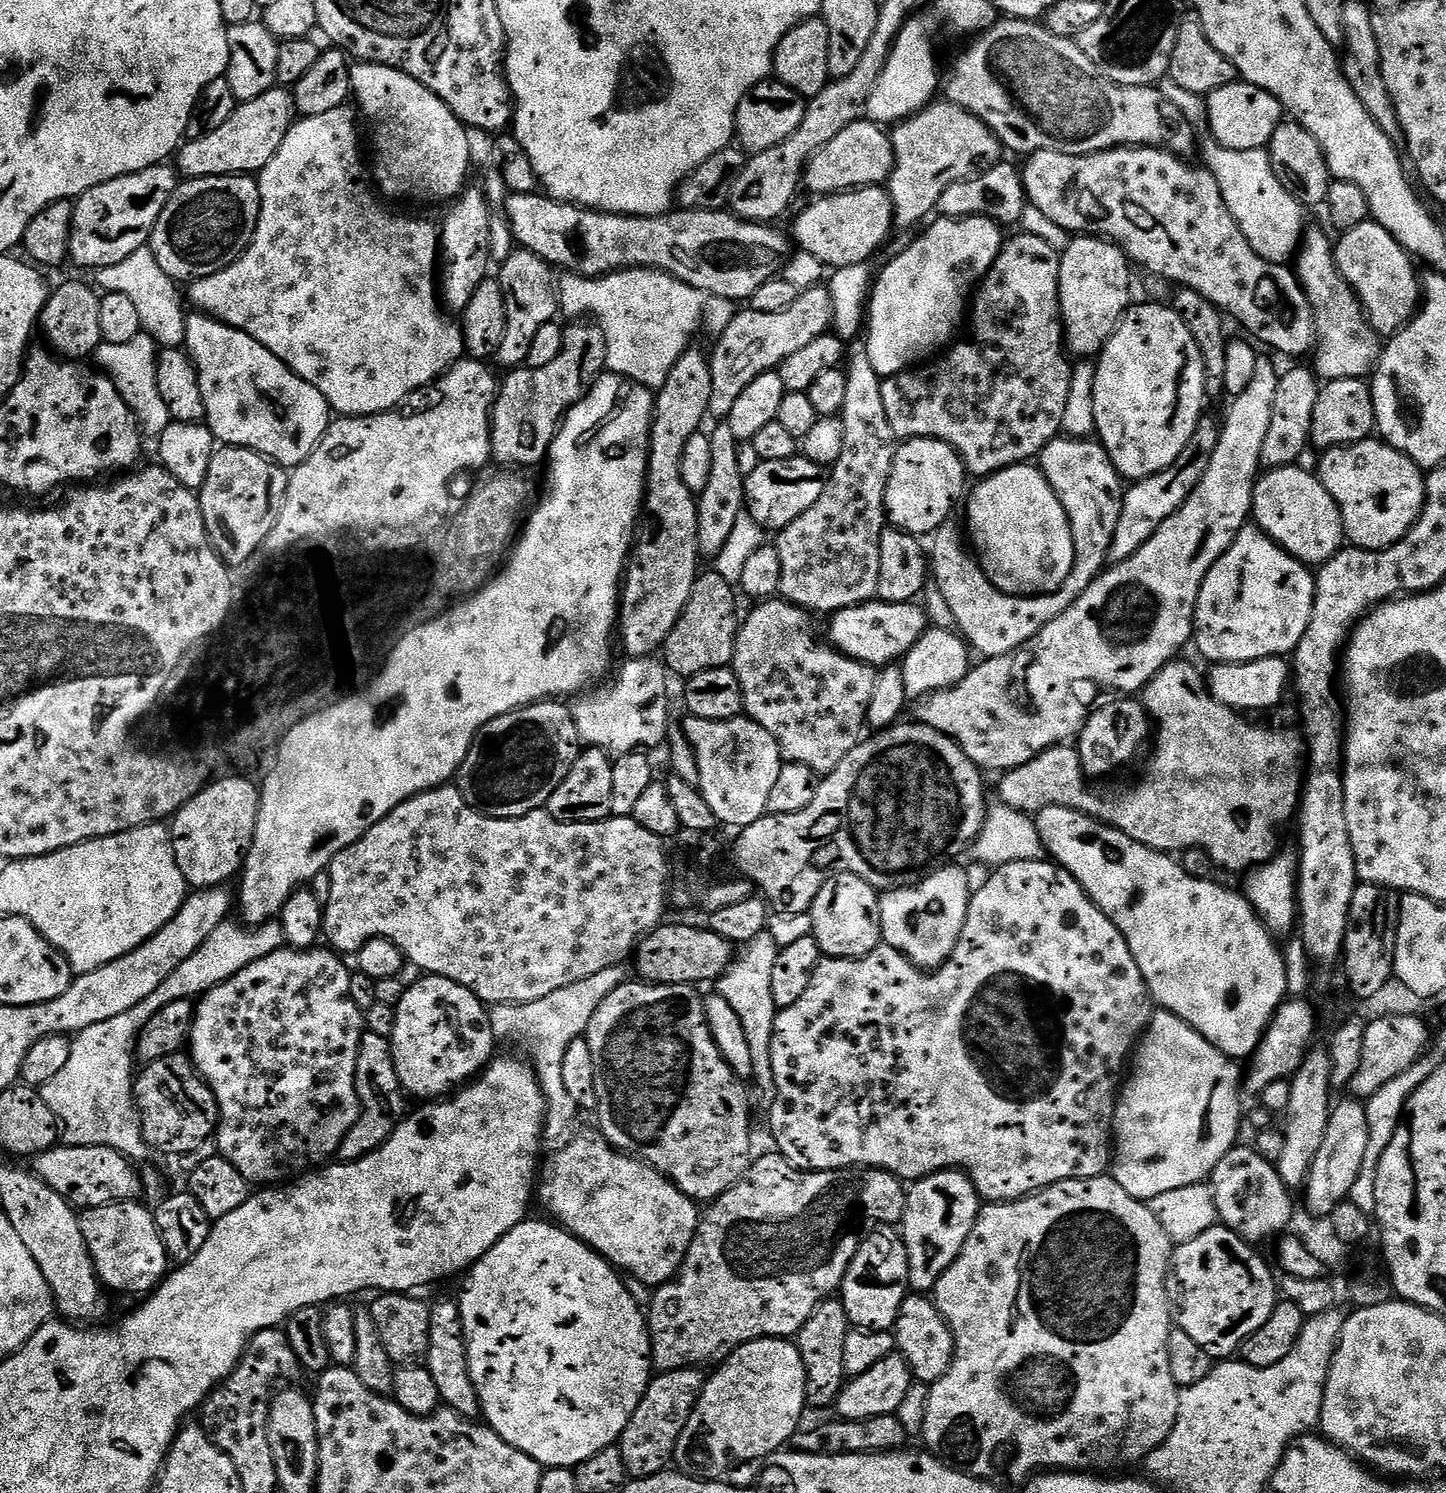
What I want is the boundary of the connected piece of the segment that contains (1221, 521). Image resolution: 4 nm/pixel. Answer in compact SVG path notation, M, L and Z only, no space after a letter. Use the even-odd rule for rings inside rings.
M1261 358L1258 366L1254 366L1254 374L1250 377L1246 390L1242 390L1242 394L1231 397L1230 403L1232 405L1229 406L1228 413L1222 416L1218 446L1214 446L1214 454L1210 458L1210 466L1206 466L1206 474L1202 474L1198 486L1194 486L1190 498L1186 498L1184 505L1174 514L1170 514L1170 518L1166 518L1166 522L1162 522L1162 526L1158 526L1158 530L1154 535L1130 558L1126 558L1126 562L1113 564L1107 570L1101 572L1100 577L1093 584L1086 586L1086 590L1080 595L1078 602L1074 602L1062 614L1058 614L1058 618L1054 618L1054 622L1042 626L1042 630L1038 634L1034 634L1034 638L1030 638L1030 642L1018 646L1018 650L1014 650L1010 654L989 656L981 659L979 661L981 664L977 668L975 665L968 671L966 678L962 678L962 682L958 682L954 688L943 688L941 692L934 692L927 698L917 699L915 701L915 719L919 723L929 724L934 730L946 734L951 740L955 740L959 744L960 749L966 754L966 758L970 758L970 762L974 762L977 768L985 773L1000 772L999 774L1007 774L1012 769L1020 768L1026 762L1030 762L1035 756L1042 755L1046 749L1071 741L1071 736L1072 739L1079 737L1080 730L1083 728L1085 720L1088 719L1090 708L1089 705L1086 706L1080 701L1080 696L1076 693L1076 684L1084 684L1089 680L1090 683L1097 684L1100 688L1109 688L1112 694L1136 694L1143 690L1167 664L1177 659L1183 653L1180 651L1187 644L1189 647L1190 641L1193 639L1196 627L1196 603L1198 602L1198 594L1202 590L1202 582L1206 578L1206 574L1214 566L1214 562L1218 562L1218 558L1222 558L1224 551L1231 546L1236 535L1245 528L1252 516L1252 499L1254 498L1256 481L1262 472L1260 467L1262 441L1270 430L1270 417L1274 410L1274 394L1278 391L1279 381L1280 372L1278 368L1275 368L1267 358Z

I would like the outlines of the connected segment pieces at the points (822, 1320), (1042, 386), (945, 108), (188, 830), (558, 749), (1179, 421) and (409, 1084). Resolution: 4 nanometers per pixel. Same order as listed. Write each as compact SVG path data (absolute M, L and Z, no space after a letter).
M829 1298L818 1305L806 1322L806 1326L802 1326L800 1335L795 1337L794 1343L799 1348L802 1362L806 1366L806 1398L811 1407L831 1409L844 1389L848 1376L845 1361L848 1331L850 1325L844 1301L839 1298Z
M1027 234L1019 235L1020 236L1014 237L1013 240L1012 237L1005 239L1004 246L1001 248L998 258L994 262L994 266L987 272L984 279L980 281L978 287L975 289L974 299L970 304L970 320L972 316L972 337L970 337L969 340L962 341L961 344L959 344L959 342L953 343L951 347L947 349L946 355L948 355L948 357L946 357L945 360L936 358L931 362L921 363L919 366L913 367L907 372L899 372L896 376L890 376L881 379L880 381L880 385L882 386L882 403L886 406L886 418L890 418L890 430L894 430L897 441L903 442L905 440L915 440L917 436L925 436L931 440L941 440L942 442L946 442L962 458L965 469L967 469L971 475L973 472L973 474L976 475L976 478L993 476L995 472L1001 472L1004 468L1012 468L1015 464L1027 464L1035 461L1037 457L1039 457L1040 451L1043 450L1043 448L1045 448L1051 440L1055 440L1061 435L1062 417L1066 414L1066 398L1070 398L1070 382L1072 381L1073 365L1071 363L1068 364L1070 356L1066 351L1066 345L1064 342L1064 322L1060 319L1060 253L1052 249L1048 243L1042 242L1042 238L1034 238L1033 236L1029 236Z
M933 102L915 116L899 121L890 135L896 161L886 187L892 199L892 219L900 230L912 230L908 228L923 216L931 217L946 186L979 176L1002 160L1000 139L974 114L956 104Z
M237 774L211 784L212 781L201 788L198 795L181 806L170 820L178 870L182 870L192 890L227 885L227 880L243 869L258 822L260 788L257 785Z
M552 698L541 700L486 722L486 726L482 726L472 739L470 750L455 774L454 784L470 807L477 808L485 816L499 820L522 818L531 812L541 811L547 805L550 794L562 786L562 778L570 774L570 766L574 766L581 751L578 726L574 726L571 707Z
M1136 302L1129 307L1095 361L1092 391L1095 435L1108 451L1116 471L1128 482L1145 480L1148 476L1166 470L1166 466L1170 466L1174 458L1186 450L1186 442L1190 442L1190 434L1194 434L1205 411L1204 363L1190 330L1186 330L1186 322L1182 322L1180 315L1167 303L1148 303L1152 304Z
M424 974L417 984L405 988L402 1002L397 1004L395 1009L396 1021L391 1039L392 1061L400 1079L400 1086L409 1097L447 1097L453 1091L452 1084L467 1085L479 1076L493 1059L492 1051L498 1047L498 1041L492 1033L489 1009L466 986L458 986L458 982L450 982L450 978Z

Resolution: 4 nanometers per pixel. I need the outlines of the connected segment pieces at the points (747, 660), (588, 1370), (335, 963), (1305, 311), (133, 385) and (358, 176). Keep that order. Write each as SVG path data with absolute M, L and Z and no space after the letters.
M783 598L761 600L748 617L739 621L736 645L730 665L742 686L743 715L754 721L778 742L785 761L810 766L817 774L827 774L854 750L866 732L868 703L874 691L877 669L842 655L827 643L820 644L812 629L813 613Z
M525 1218L518 1226L510 1229L463 1277L464 1289L460 1292L460 1298L458 1297L458 1305L461 1326L464 1329L465 1358L468 1360L469 1376L480 1400L480 1411L488 1427L494 1429L503 1440L510 1442L510 1446L522 1450L522 1454L530 1454L530 1458L534 1458L544 1468L574 1470L579 1464L586 1462L586 1458L594 1458L598 1450L613 1447L626 1430L654 1375L651 1362L652 1343L645 1309L634 1302L630 1290L626 1290L621 1273L571 1232L547 1219L532 1219Z
M285 946L274 954L266 954L266 958L258 958L258 962L250 962L250 966L238 970L236 976L231 976L226 982L204 993L195 1005L187 1047L190 1049L192 1064L202 1079L211 1086L214 1098L218 1102L220 1123L217 1124L214 1133L216 1147L219 1155L227 1158L234 1166L238 1166L238 1174L242 1174L242 1178L246 1178L253 1186L280 1186L327 1165L339 1153L346 1134L350 1134L354 1122L358 1122L360 1117L356 1067L360 1043L366 1031L364 1013L350 994L353 973L339 959L343 960L335 951L324 946L307 950Z
M1143 146L1107 148L1105 152L1096 152L1093 156L1075 156L1074 154L1058 154L1054 150L1041 150L1041 152L1031 153L1025 160L1028 161L1022 164L1022 175L1027 203L1031 207L1042 210L1042 214L1046 214L1046 218L1050 218L1050 222L1058 222L1058 226L1062 226L1062 230L1066 230L1070 234L1098 236L1111 240L1113 244L1117 244L1127 254L1133 265L1139 266L1141 264L1146 271L1152 272L1148 274L1167 280L1173 285L1198 290L1198 294L1202 294L1202 298L1210 298L1210 302L1214 302L1214 306L1220 309L1225 317L1231 318L1233 316L1249 332L1247 335L1253 341L1261 340L1262 343L1269 344L1274 351L1281 352L1284 356L1304 356L1307 352L1309 355L1313 351L1316 341L1316 326L1312 319L1312 307L1306 298L1300 280L1296 277L1295 271L1283 264L1275 264L1267 256L1260 256L1252 249L1250 242L1246 242L1246 234L1242 234L1238 222L1230 214L1228 204L1220 193L1218 182L1214 178L1214 174L1208 171L1207 168L1203 166L1191 168L1188 165L1191 163L1187 159L1177 156L1174 152L1162 148L1145 148Z
M143 334L130 338L130 342L101 343L94 353L99 371L110 377L132 415L139 418L138 427L141 433L145 437L152 436L152 438L160 437L162 430L166 430L170 422L166 402L162 402L162 394L158 394L157 355L156 340Z
M348 106L330 110L327 114L297 119L286 138L282 138L278 154L274 154L274 158L270 158L270 162L266 162L266 166L258 174L260 221L252 243L229 268L218 274L210 274L210 278L191 281L189 288L192 289L186 292L187 299L189 296L196 307L193 309L250 334L254 342L270 350L270 354L281 360L291 372L298 374L298 378L310 382L310 386L314 386L314 390L318 390L318 394L326 398L329 409L341 417L373 416L379 412L399 409L411 392L416 392L419 388L420 391L427 389L429 384L443 376L466 352L463 327L457 321L455 324L454 321L447 320L452 318L442 311L442 304L438 299L440 234L437 225L432 225L428 220L419 220L416 216L399 216L396 212L387 212L380 205L381 197L370 179L369 165L368 168L364 165L364 156L356 141L356 120L358 121L357 113Z

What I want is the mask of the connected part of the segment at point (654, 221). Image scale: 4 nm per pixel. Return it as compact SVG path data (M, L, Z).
M539 191L530 194L513 192L507 198L504 212L508 215L508 228L517 240L515 243L528 252L538 254L547 264L557 269L564 268L560 270L574 276L599 278L621 270L655 268L707 292L713 298L747 302L762 282L773 279L783 269L794 251L789 237L785 233L784 237L776 226L741 220L728 210L669 210L662 216L622 216L619 212L597 212L594 208L581 208L578 204L564 204Z

